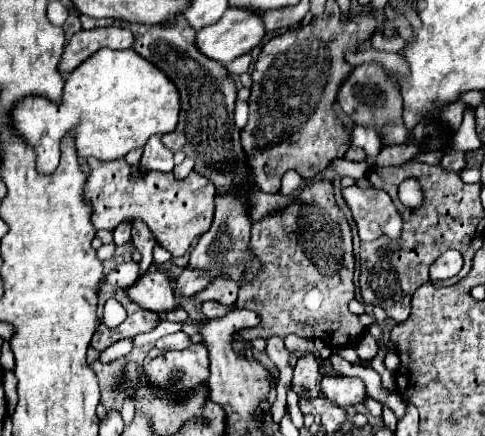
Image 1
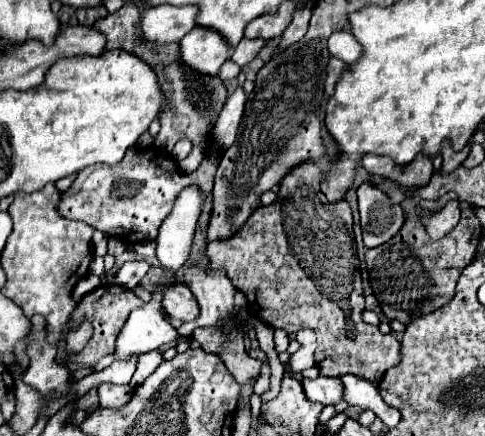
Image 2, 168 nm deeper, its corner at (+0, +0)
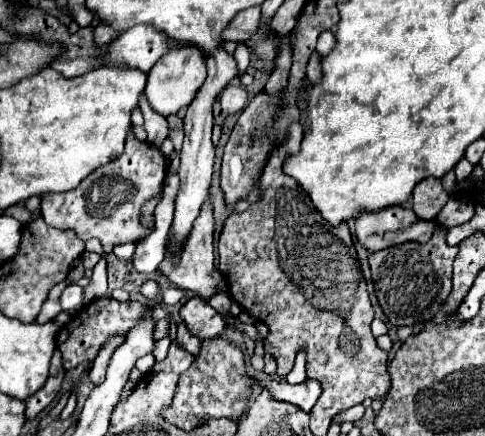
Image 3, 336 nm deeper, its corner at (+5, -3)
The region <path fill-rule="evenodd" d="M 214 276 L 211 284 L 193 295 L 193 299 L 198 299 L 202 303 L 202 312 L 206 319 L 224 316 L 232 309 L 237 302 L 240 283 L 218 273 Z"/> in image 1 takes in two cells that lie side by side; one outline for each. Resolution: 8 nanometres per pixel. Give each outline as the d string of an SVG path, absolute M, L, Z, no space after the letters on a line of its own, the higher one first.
M218 273L219 276L214 276L211 284L193 295L193 299L198 299L200 302L214 301L218 304L223 304L226 307L233 307L233 304L237 302L240 283L225 277L225 275Z
M206 301L202 303L202 312L206 319L224 316L231 309L231 307L226 307L223 304L218 304L218 302L214 301Z

